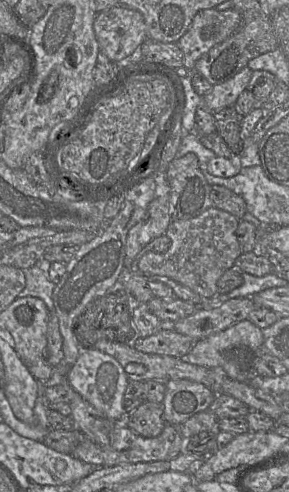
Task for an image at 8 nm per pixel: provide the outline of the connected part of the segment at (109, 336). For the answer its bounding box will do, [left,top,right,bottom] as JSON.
[75,283,140,350]

